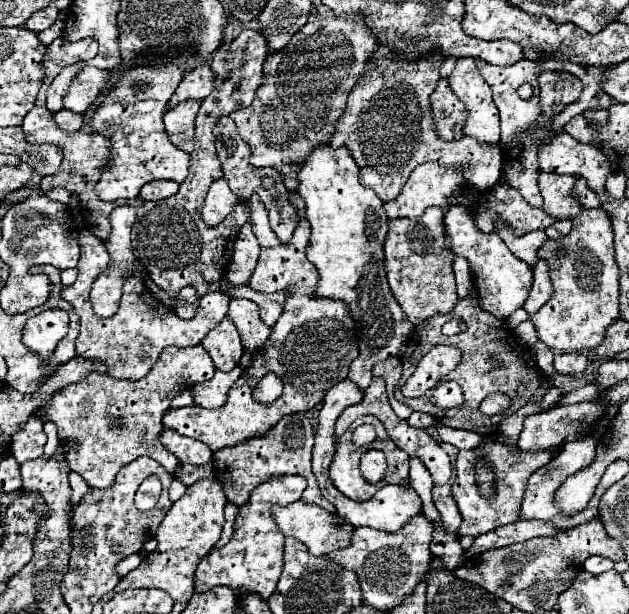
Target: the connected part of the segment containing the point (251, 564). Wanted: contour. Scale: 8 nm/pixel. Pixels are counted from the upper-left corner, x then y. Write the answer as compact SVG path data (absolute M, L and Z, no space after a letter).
M279 476L273 478L261 488L255 488L249 498L249 508L239 510L237 514L237 528L231 536L231 540L205 556L205 560L199 562L195 572L195 592L205 592L215 586L229 586L239 596L243 588L253 590L261 594L263 598L269 598L277 586L281 568L283 568L283 542L281 530L277 528L275 520L269 516L269 504L291 504L293 500L301 498L301 492L305 490L305 478L303 476Z

